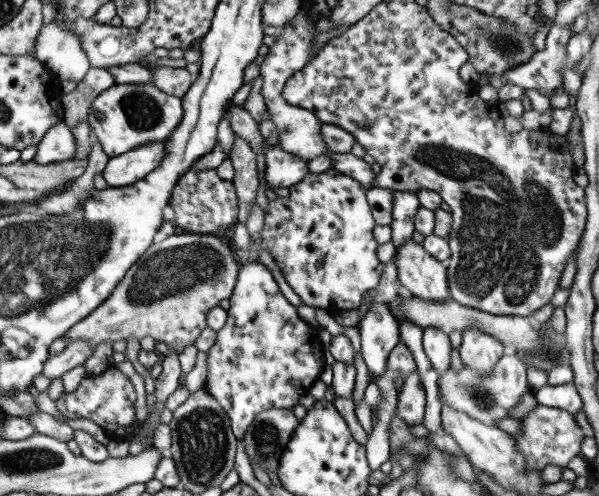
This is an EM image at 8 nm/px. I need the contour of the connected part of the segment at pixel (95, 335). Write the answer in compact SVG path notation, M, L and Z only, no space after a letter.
M176 231L174 234L167 236L160 242L152 243L140 258L134 262L133 266L124 274L124 277L116 284L113 288L113 292L106 298L94 311L87 315L82 320L78 321L74 326L72 326L63 337L66 338L67 345L73 340L87 340L87 344L91 344L91 348L95 348L100 343L114 343L116 341L125 340L127 341L130 336L134 336L138 341L140 341L144 336L150 336L155 342L162 342L170 350L180 353L186 346L193 345L194 340L198 337L198 334L204 329L206 321L206 312L209 312L214 306L218 305L218 301L222 299L228 299L231 296L231 291L235 286L235 281L237 278L238 269L240 268L231 247L222 244L220 240L213 235L200 235L198 233L188 233Z

